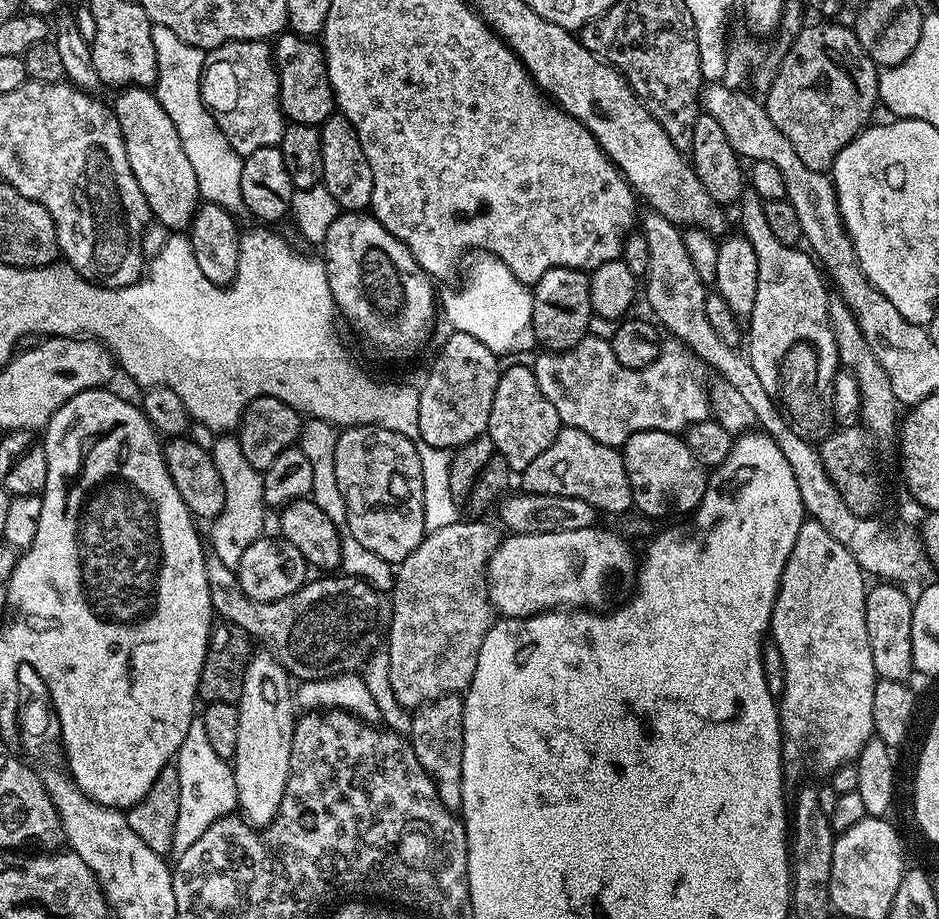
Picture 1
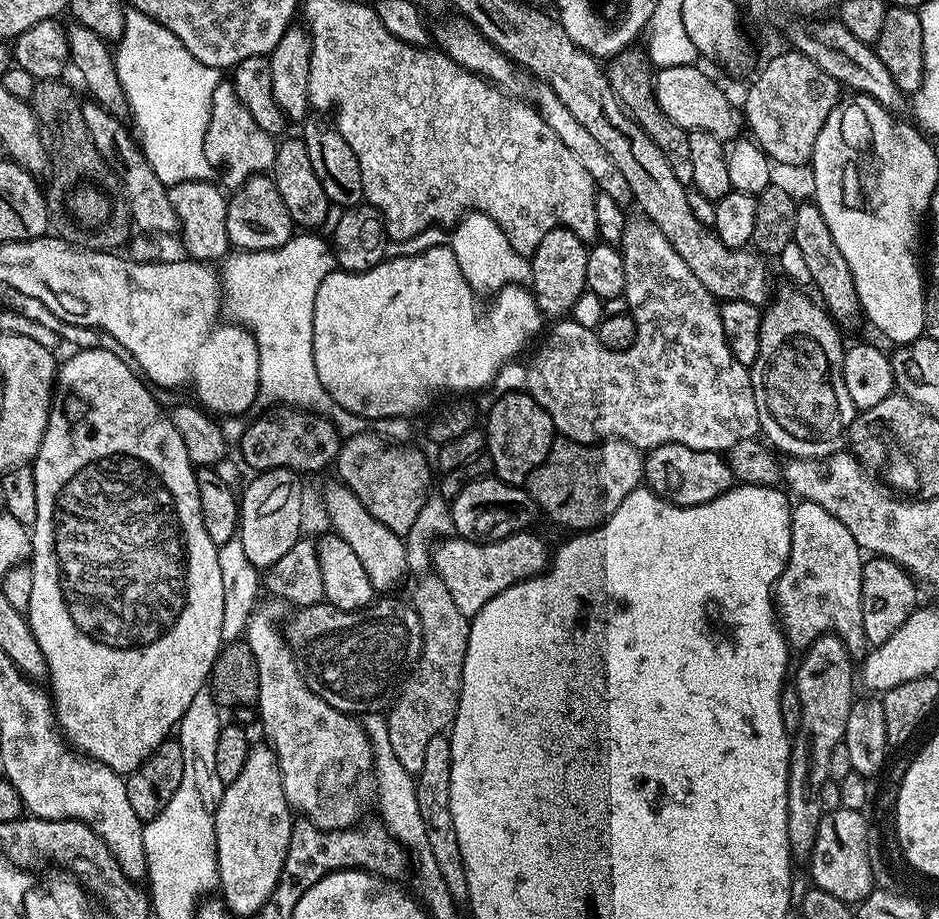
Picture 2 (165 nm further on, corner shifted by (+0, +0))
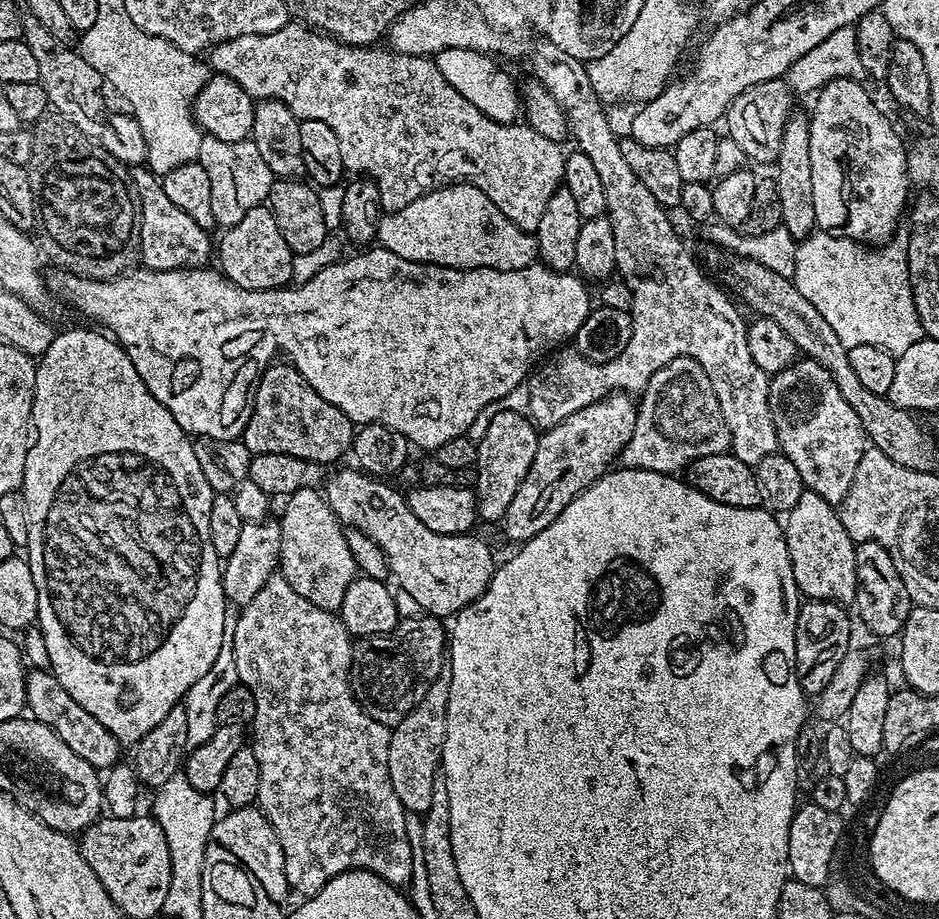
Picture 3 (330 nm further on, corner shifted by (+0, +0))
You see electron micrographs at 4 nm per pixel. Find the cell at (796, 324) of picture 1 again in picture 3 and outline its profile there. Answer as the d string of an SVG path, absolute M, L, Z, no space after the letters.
M798 358L790 367L775 373L768 382L770 414L774 418L776 443L790 462L794 462L807 491L838 506L846 498L856 477L858 462L869 447L858 414L842 398L834 378L818 362Z

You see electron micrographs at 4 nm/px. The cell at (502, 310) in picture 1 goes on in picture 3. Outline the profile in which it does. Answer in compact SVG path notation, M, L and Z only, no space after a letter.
M448 184L444 188L436 188L433 192L427 192L422 198L414 198L414 202L410 202L410 206L402 210L381 215L376 240L379 247L390 250L390 254L398 254L398 258L406 258L423 264L440 264L443 268L500 268L505 272L511 268L525 268L537 263L538 260L535 235L523 232L518 226L514 226L514 222L510 222L510 218L506 218L506 214L502 214L502 210L498 210L498 206L494 206L494 202L490 202L490 198L486 198L485 193L472 184Z

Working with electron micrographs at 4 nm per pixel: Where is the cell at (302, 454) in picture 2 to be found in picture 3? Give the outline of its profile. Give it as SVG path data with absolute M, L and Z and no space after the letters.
M273 362L265 368L260 380L256 383L256 390L252 397L252 413L248 419L248 425L244 427L243 442L248 451L253 454L288 454L300 460L308 460L310 463L331 466L335 460L340 460L343 456L349 455L352 438L354 435L354 425L338 406L326 402L306 378L291 363Z

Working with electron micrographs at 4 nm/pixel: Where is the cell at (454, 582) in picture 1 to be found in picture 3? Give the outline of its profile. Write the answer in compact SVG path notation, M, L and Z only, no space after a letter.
M442 674L433 682L430 690L426 690L422 702L418 702L418 706L391 729L392 737L388 747L390 782L407 813L423 815L430 808L434 794L434 774L442 768L440 755L446 742L449 698L450 682L447 675Z

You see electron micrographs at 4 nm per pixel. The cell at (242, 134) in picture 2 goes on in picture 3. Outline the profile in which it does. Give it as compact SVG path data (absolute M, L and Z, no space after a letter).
M205 135L200 141L198 163L210 177L210 203L214 209L217 225L224 228L234 226L242 222L242 217L249 210L261 207L267 201L274 175L251 139L242 142L224 142L222 138Z

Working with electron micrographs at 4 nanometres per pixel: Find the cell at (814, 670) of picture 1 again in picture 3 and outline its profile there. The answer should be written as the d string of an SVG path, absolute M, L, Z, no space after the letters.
M805 490L802 498L798 498L794 505L794 510L786 514L783 525L797 592L810 600L833 600L836 604L851 605L856 598L856 544L850 534L846 534L846 526L842 526L839 511L826 502L826 498Z

